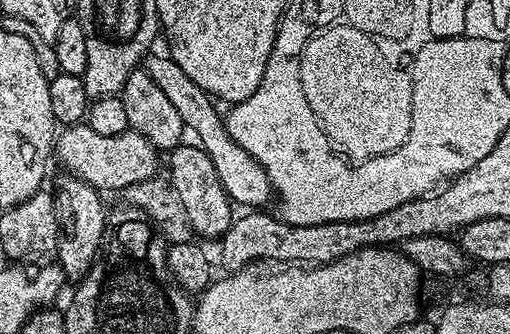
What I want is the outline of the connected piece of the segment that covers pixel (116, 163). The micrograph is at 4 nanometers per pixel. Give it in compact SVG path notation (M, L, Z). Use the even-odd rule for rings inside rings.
M82 121L66 126L55 139L55 159L62 163L68 174L87 181L96 191L124 192L126 187L139 181L147 181L158 174L157 158L159 152L138 131L127 130L115 137L106 137L95 133L88 122Z

